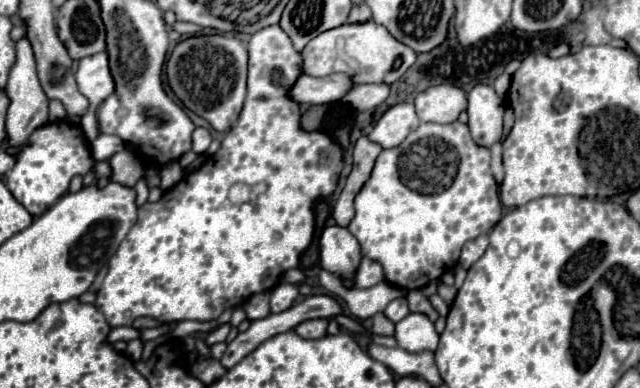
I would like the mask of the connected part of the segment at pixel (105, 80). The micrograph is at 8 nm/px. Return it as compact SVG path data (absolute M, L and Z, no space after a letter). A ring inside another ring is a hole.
M99 52L97 56L87 56L79 60L79 68L75 72L79 92L89 100L91 110L97 110L99 104L115 92L115 82L109 70L107 52Z

